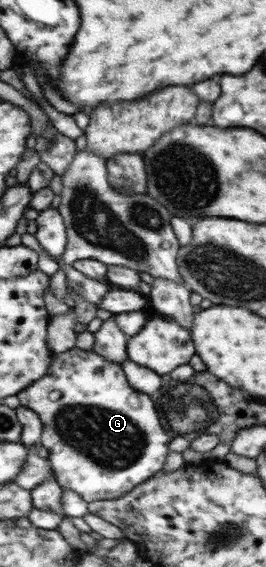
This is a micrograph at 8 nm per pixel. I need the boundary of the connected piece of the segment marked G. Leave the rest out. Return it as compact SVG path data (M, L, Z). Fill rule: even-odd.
M72 348L70 351L56 354L53 365L50 366L49 373L46 374L44 378L34 382L32 386L28 386L28 388L20 394L17 394L17 398L20 400L20 404L31 408L40 415L44 429L41 444L50 450L51 467L58 482L63 486L64 490L68 489L78 492L78 494L84 497L86 502L91 503L94 501L117 499L123 496L136 485L149 480L154 473L158 473L162 469L162 464L164 464L164 460L166 460L166 456L169 453L168 443L173 436L160 424L160 419L158 419L158 415L156 415L156 408L154 408L152 399L148 398L146 394L134 390L134 388L130 386L120 364L104 359L94 351Z

